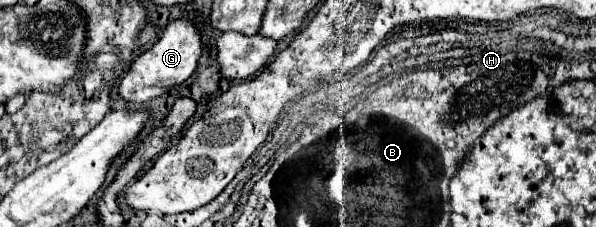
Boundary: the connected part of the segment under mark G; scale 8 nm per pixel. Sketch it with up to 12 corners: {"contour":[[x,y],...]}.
{"contour":[[190,21],[162,37],[120,81],[124,101],[146,103],[184,83],[202,53]]}

